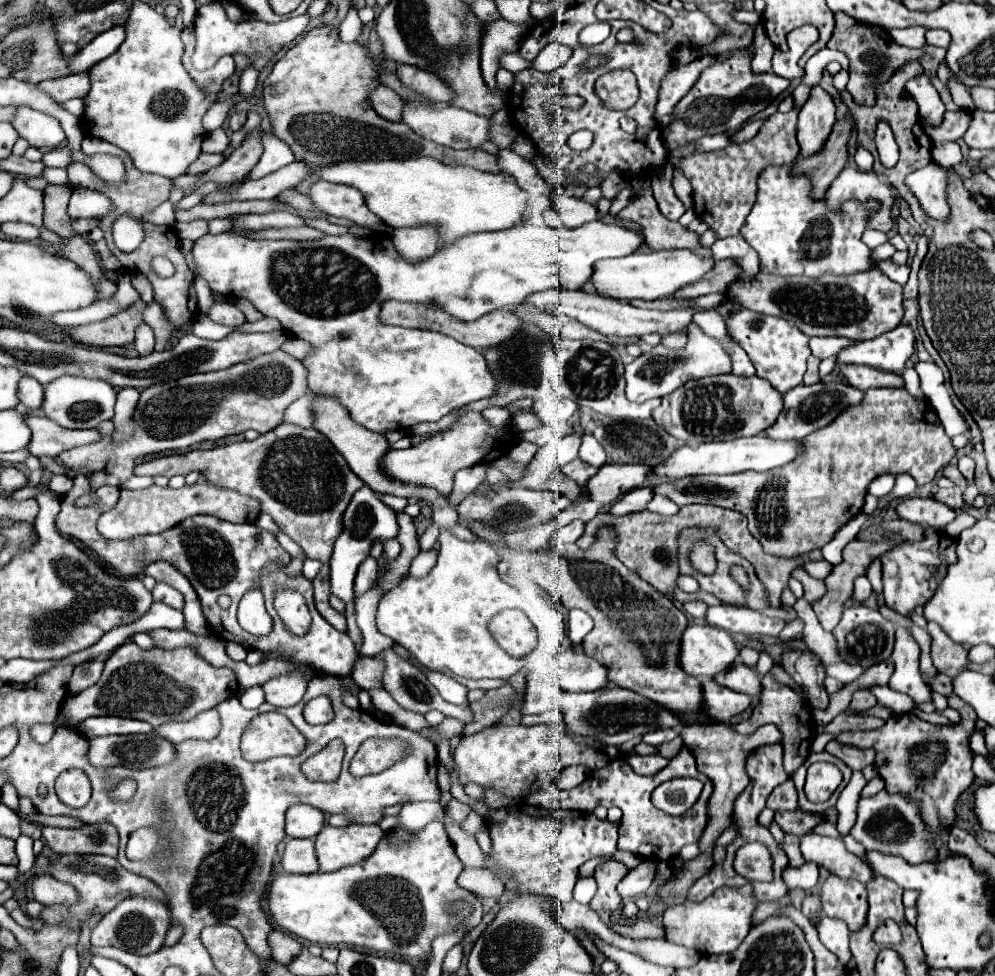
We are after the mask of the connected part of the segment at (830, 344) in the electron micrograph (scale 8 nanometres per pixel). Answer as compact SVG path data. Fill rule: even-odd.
M826 336L826 338L810 338L811 353L824 360L830 356L836 356L836 352L840 352L840 348L848 348L852 344L860 344L862 340L850 340L850 338L840 338L840 336Z

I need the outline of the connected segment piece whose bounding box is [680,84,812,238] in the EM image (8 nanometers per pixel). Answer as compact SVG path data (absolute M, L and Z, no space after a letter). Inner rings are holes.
M800 84L794 89L795 108L788 114L772 114L758 136L748 142L732 144L724 150L714 152L696 152L682 160L680 168L694 188L694 210L708 228L716 230L720 238L734 236L744 226L752 204L756 202L756 180L766 166L784 166L796 162L800 146L796 142L796 120L804 103L810 96L812 87Z

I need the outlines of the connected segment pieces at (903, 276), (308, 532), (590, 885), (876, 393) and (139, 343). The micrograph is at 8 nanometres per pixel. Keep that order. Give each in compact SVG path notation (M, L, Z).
M880 260L876 262L876 266L894 282L898 282L900 286L904 286L908 282L908 274L910 274L910 268L908 266L896 266L892 264L890 260Z
M280 424L272 432L258 436L256 440L218 446L212 450L194 450L188 454L174 454L154 458L136 466L138 476L166 476L200 472L206 482L236 490L260 502L260 510L270 514L278 528L302 546L308 558L322 562L318 576L312 580L314 602L320 616L338 632L346 632L346 618L328 604L330 596L330 556L334 540L342 532L342 514L352 494L364 486L364 482L348 468L346 460L334 448L334 444L314 428L300 428L294 424Z
M588 876L588 878L580 878L580 882L576 884L574 888L574 900L580 902L580 904L588 904L592 900L592 896L596 894L596 880L594 876Z
M876 388L868 390L862 404L846 408L832 424L820 428L820 432L804 438L806 452L794 462L768 470L768 472L740 472L730 476L696 476L684 480L672 480L658 484L654 494L668 496L678 506L686 504L714 504L732 510L740 510L748 518L750 532L760 540L764 552L772 556L798 556L808 554L814 548L822 548L830 542L838 528L842 528L852 516L860 514L864 506L864 492L868 484L882 474L910 474L918 486L928 484L936 478L938 468L950 464L958 448L952 446L952 438L946 436L944 426L938 422L934 410L924 408L924 400L914 398L906 388Z
M142 324L138 330L136 330L136 350L140 356L148 356L152 350L154 350L154 332L148 324Z

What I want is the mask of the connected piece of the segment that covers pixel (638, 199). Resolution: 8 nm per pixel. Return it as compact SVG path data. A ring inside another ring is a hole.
M652 188L640 190L632 196L630 204L618 212L618 216L640 224L644 232L644 240L652 250L676 250L676 248L698 248L698 234L665 218L658 210Z

